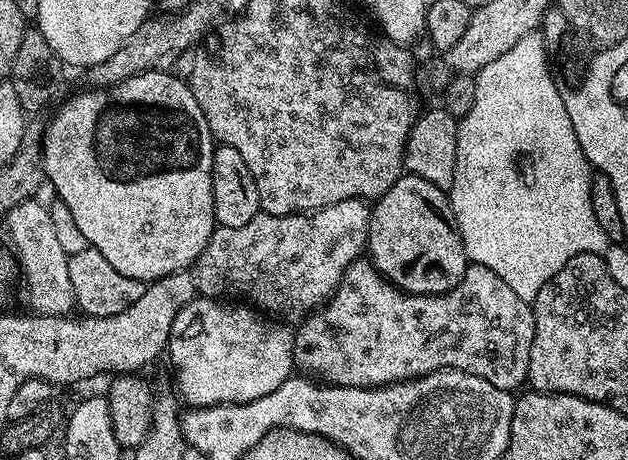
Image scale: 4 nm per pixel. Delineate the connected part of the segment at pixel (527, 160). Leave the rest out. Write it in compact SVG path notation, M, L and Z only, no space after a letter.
M537 32L529 33L528 36L520 39L510 51L504 51L500 59L492 59L474 77L476 87L476 101L472 103L472 109L468 115L458 121L458 146L456 147L456 175L452 187L448 191L450 206L454 212L454 222L460 231L460 239L466 248L466 256L473 264L488 267L488 271L496 271L520 299L533 303L540 287L568 263L581 253L605 254L606 248L611 241L608 235L604 235L600 223L596 223L596 214L592 211L592 183L590 174L592 166L590 160L584 155L580 147L580 139L576 139L576 131L572 131L572 119L568 119L568 111L564 111L564 99L560 99L560 91L557 83L554 82L554 75L546 55L546 42L542 40Z

